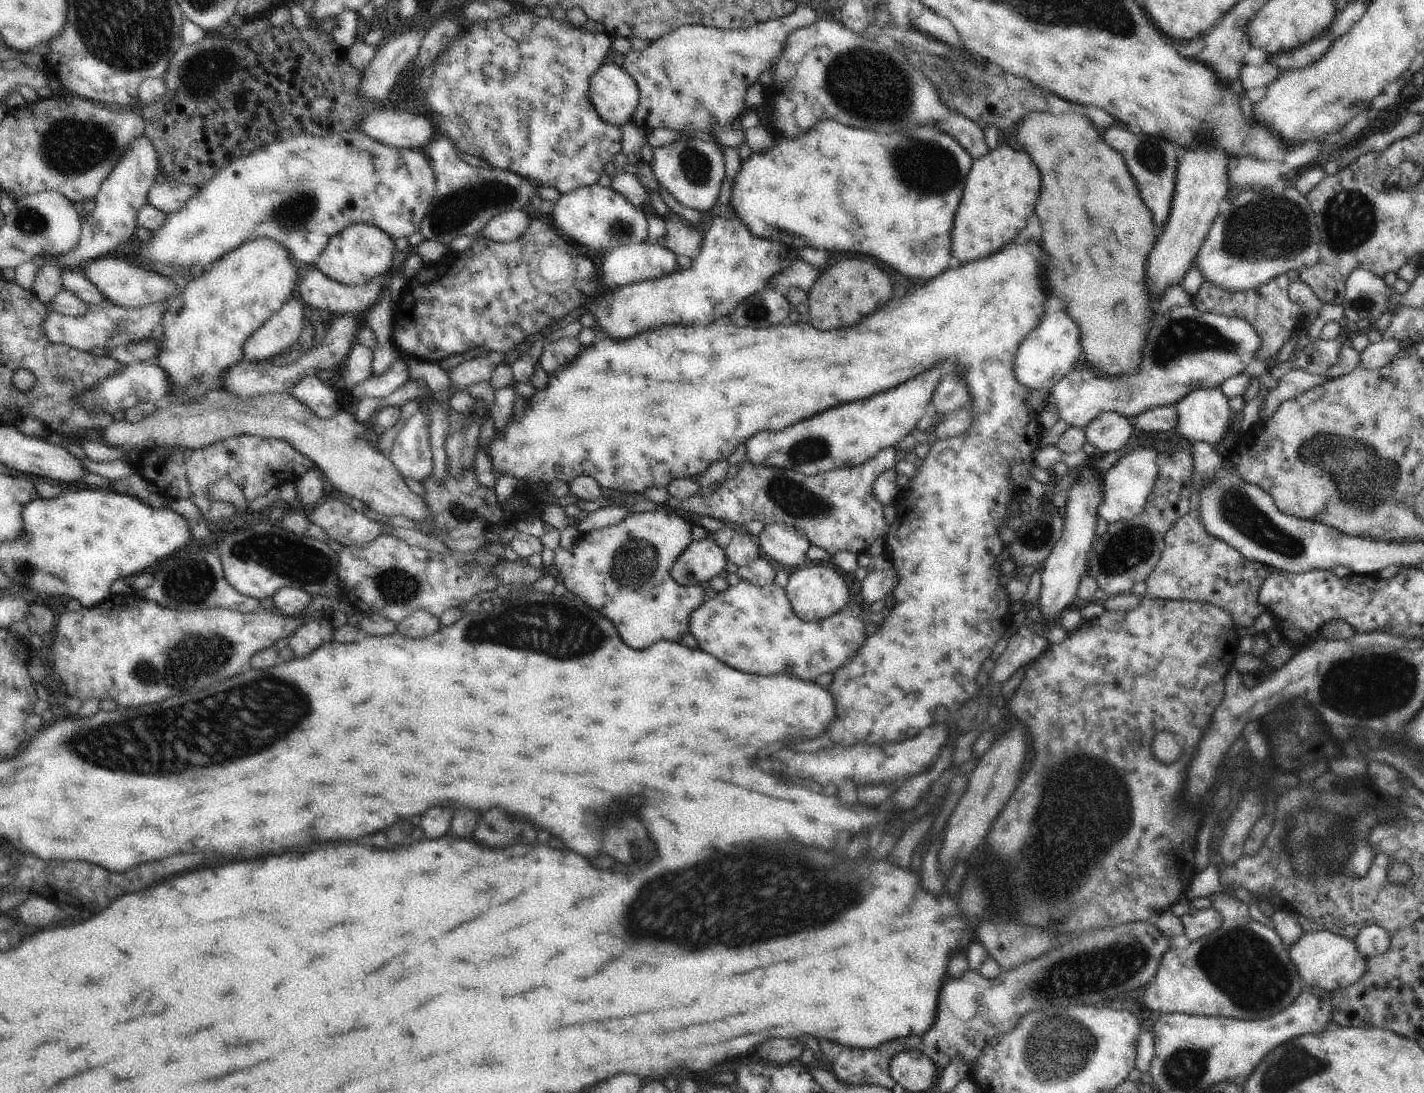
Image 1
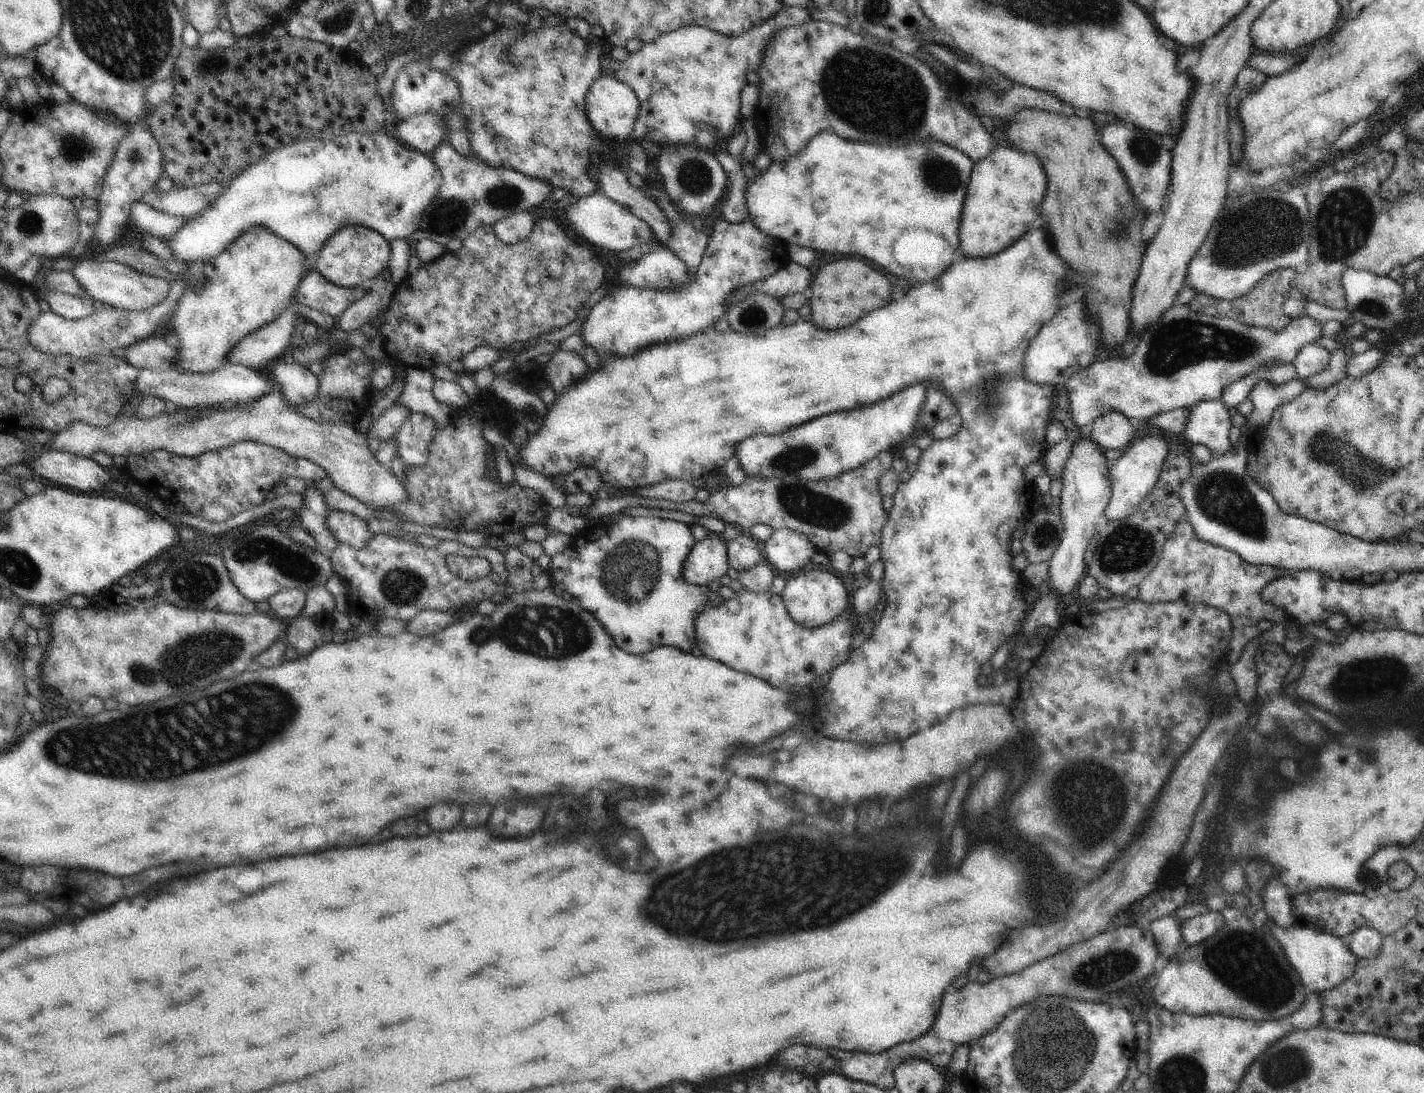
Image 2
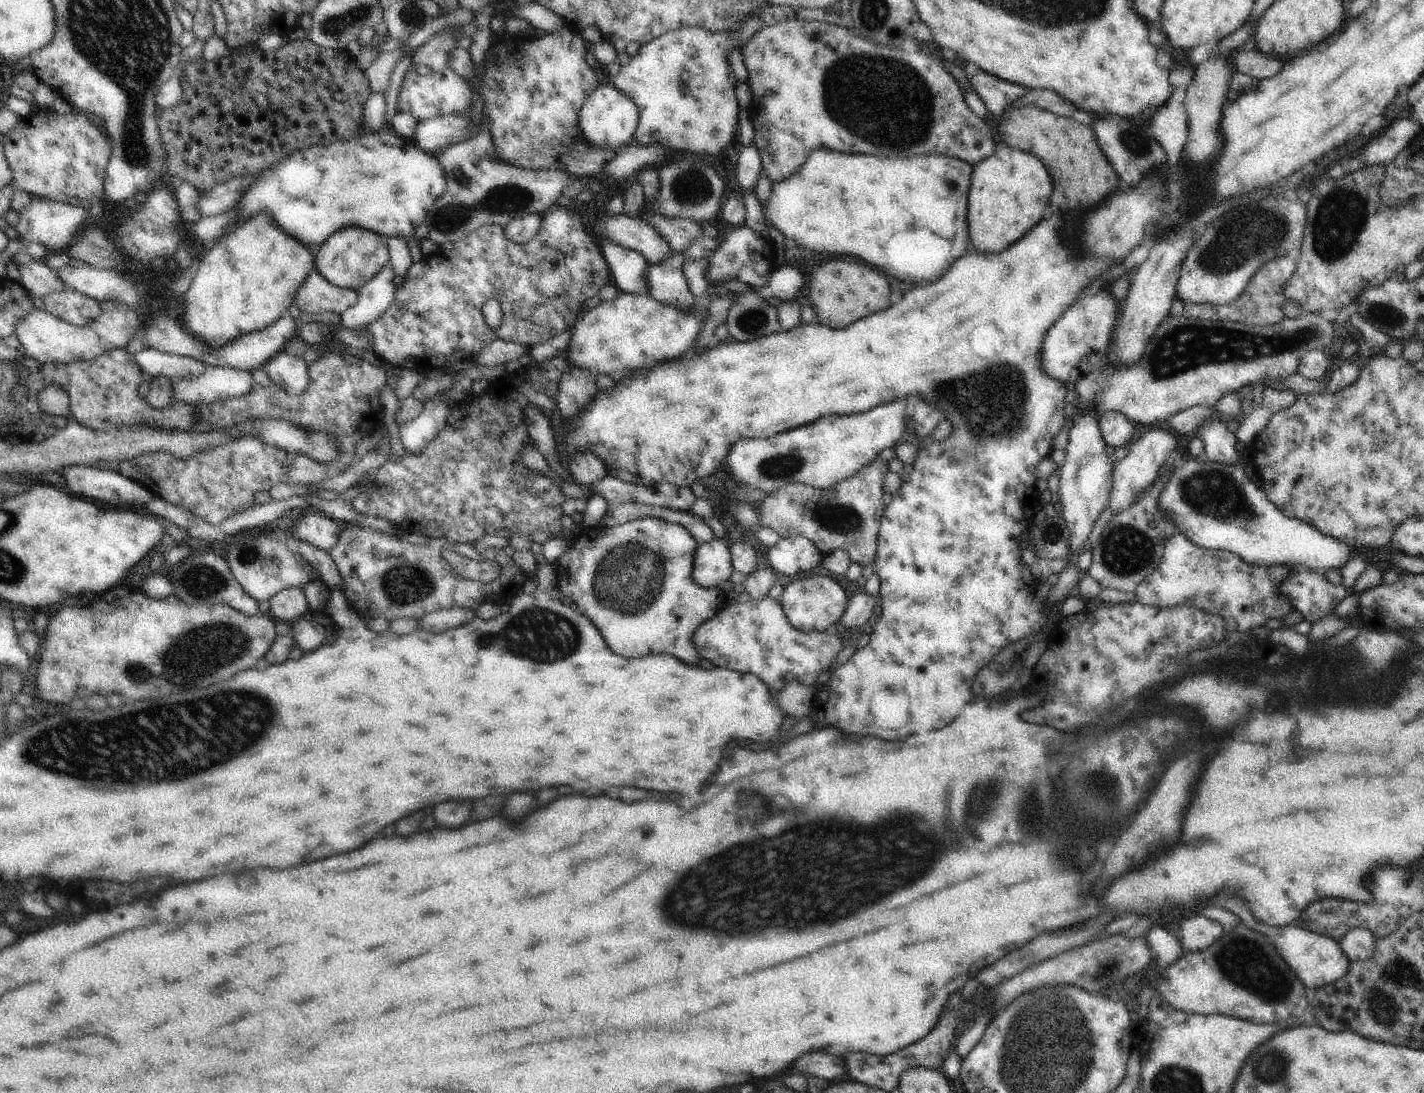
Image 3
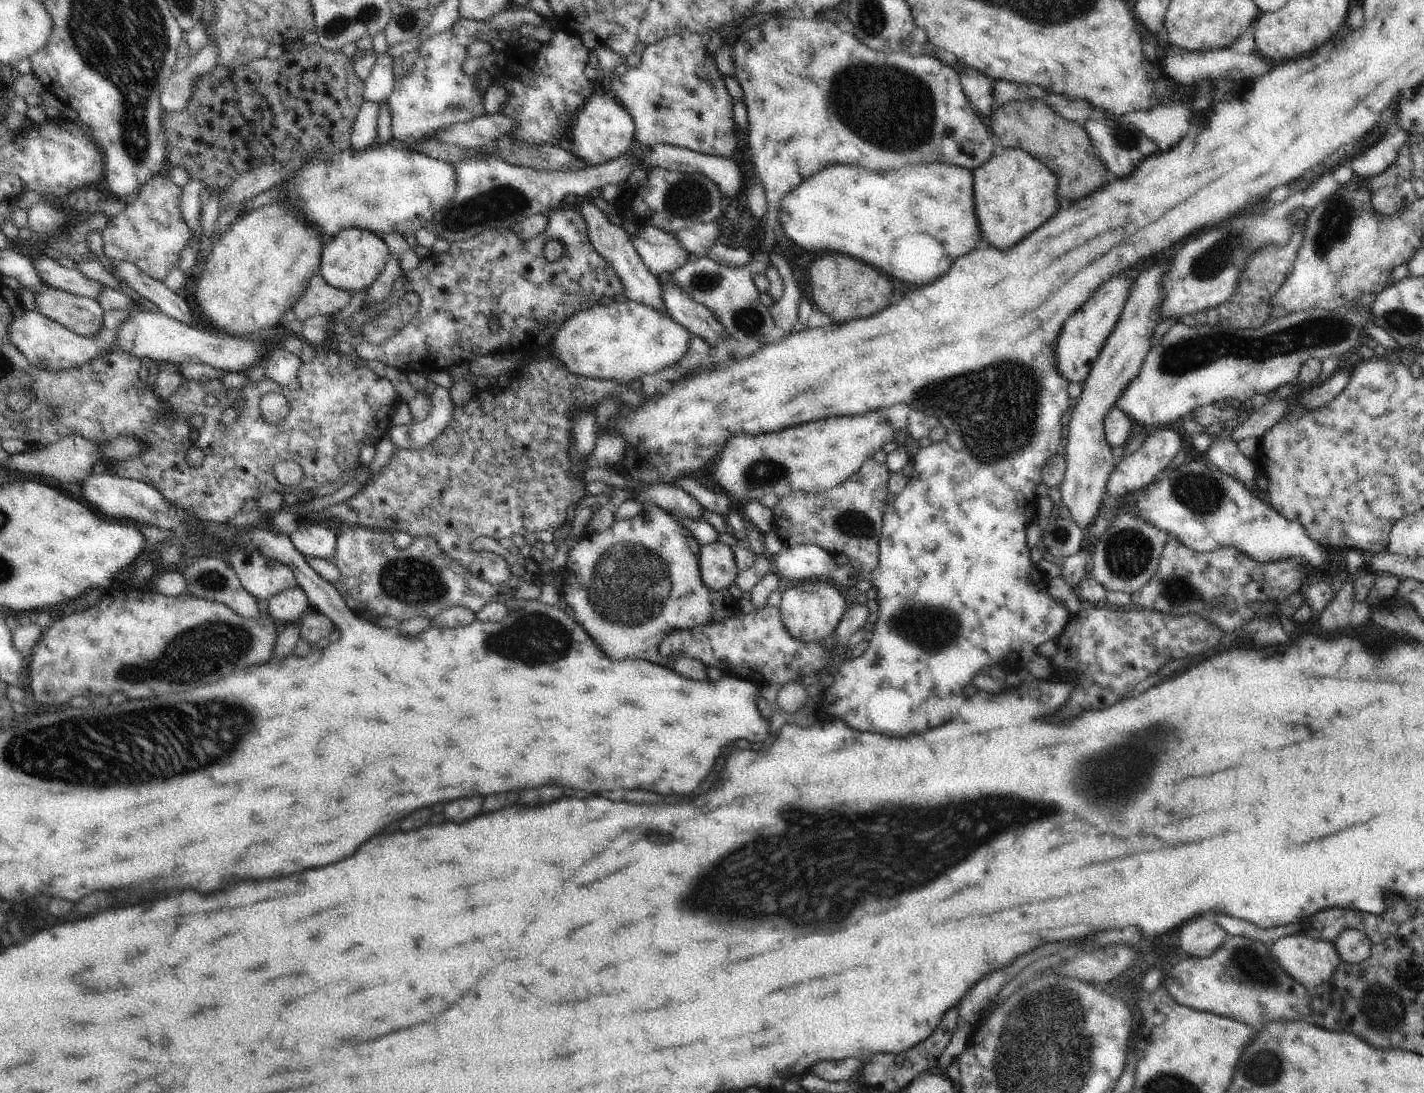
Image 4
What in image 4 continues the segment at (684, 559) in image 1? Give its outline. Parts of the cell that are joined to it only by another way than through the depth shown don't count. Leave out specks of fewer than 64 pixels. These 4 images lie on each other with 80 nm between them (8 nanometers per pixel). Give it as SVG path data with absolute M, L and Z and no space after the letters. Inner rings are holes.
M722 541L701 547L699 565L702 580L717 591L728 589L739 575L734 549Z

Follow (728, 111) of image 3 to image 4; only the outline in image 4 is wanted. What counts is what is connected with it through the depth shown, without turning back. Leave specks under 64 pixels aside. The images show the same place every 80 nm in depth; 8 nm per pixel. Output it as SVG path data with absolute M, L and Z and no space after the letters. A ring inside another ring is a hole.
M722 28L718 33L682 33L648 45L641 56L638 68L628 69L622 76L610 80L610 93L629 111L635 122L635 144L638 149L670 145L703 155L732 158L738 148L737 124L732 114L734 100L724 86L724 75L717 69L715 61L716 54L723 47L723 31Z

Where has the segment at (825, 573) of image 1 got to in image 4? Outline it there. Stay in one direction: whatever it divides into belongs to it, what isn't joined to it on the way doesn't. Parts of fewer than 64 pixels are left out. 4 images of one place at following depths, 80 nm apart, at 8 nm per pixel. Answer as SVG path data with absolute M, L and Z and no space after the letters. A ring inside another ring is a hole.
M814 580L802 582L784 591L781 594L779 611L782 624L791 637L806 643L822 643L826 636L835 631L842 615L847 611L846 606L844 597L834 586L824 583L823 580Z

